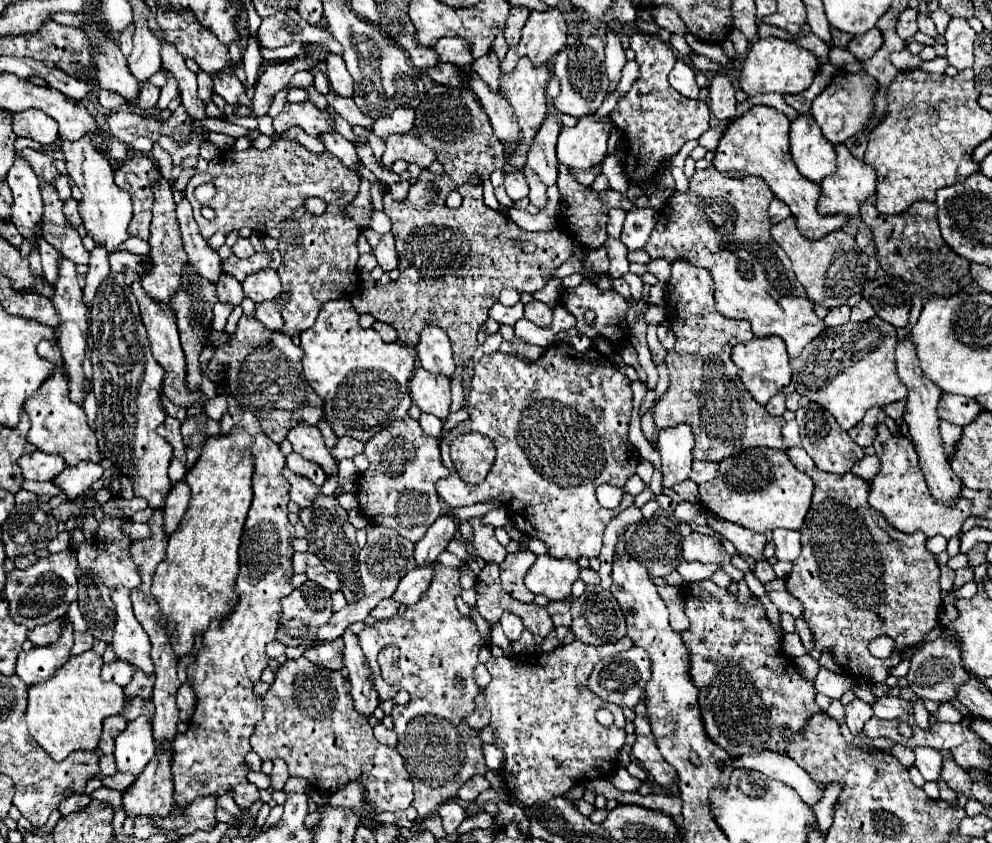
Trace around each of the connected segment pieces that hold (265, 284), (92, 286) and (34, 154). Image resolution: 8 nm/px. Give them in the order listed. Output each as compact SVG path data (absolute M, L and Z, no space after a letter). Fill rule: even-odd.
M273 268L259 270L259 272L251 274L249 278L245 278L243 292L247 294L247 298L251 298L257 304L265 302L265 300L273 300L281 294L279 274Z
M99 246L93 248L91 260L89 260L89 272L85 274L85 288L83 288L83 302L89 306L95 298L95 292L99 284L111 274L109 270L109 256L105 250L99 250Z
M25 148L25 150L21 150L21 154L27 158L27 162L31 162L31 168L35 170L35 174L39 176L41 182L55 184L55 180L61 176L59 170L55 168L55 158L49 152Z

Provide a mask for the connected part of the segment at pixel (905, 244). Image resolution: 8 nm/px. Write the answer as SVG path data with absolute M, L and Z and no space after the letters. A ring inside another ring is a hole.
M863 202L861 220L869 224L875 234L875 248L877 248L879 264L887 274L897 276L905 282L919 284L921 288L937 296L959 294L963 288L967 288L973 282L973 276L969 272L971 262L955 254L941 238L941 232L937 226L937 204L935 202L915 202L907 208L907 212L899 216L885 216L871 202ZM923 262L931 266L929 272L919 270L919 264Z

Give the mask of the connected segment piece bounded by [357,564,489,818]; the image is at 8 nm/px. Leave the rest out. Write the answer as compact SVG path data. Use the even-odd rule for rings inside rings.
M435 564L431 586L415 606L407 606L403 616L377 620L357 634L365 658L373 668L379 696L383 700L393 698L399 690L407 690L411 696L405 706L393 706L391 716L395 722L397 752L403 756L405 770L415 784L411 806L419 818L429 816L445 802L457 800L459 788L471 776L485 776L489 772L479 736L481 730L467 724L467 716L475 710L475 696L481 692L473 678L473 670L479 664L477 652L481 648L481 636L475 622L457 610L455 596L459 594L459 570ZM385 646L397 646L401 650L399 668L403 670L403 680L399 686L389 686L381 678L377 654ZM455 678L465 680L465 688L457 688Z

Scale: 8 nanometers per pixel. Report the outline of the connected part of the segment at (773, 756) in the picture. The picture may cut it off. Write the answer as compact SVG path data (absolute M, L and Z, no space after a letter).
M761 750L759 754L737 756L737 758L733 758L733 766L763 772L765 776L769 776L773 780L781 780L787 786L793 786L797 790L797 794L803 798L803 802L807 802L809 806L815 806L821 796L819 786L815 782L811 782L809 774L803 768L799 768L791 758L787 758L779 752Z

